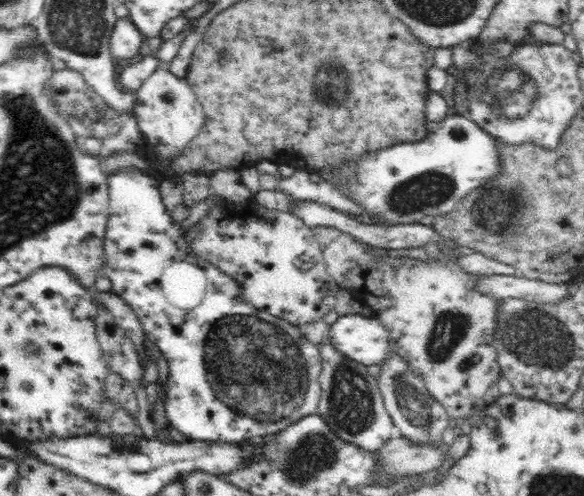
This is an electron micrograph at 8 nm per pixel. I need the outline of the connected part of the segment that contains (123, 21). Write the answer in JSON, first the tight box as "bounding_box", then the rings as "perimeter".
{"bounding_box":[109,17,143,59],"perimeter":[[[126,17],[117,18],[110,34],[109,46],[114,59],[131,59],[139,52],[143,35]]]}

